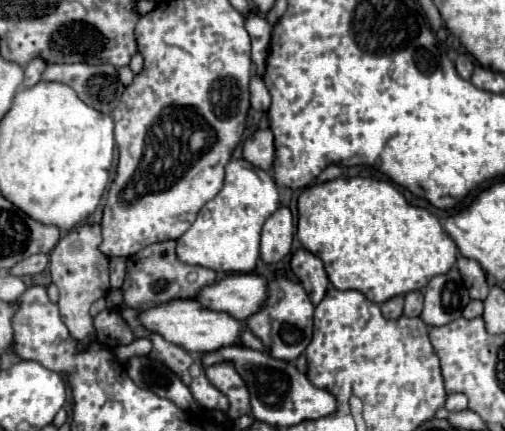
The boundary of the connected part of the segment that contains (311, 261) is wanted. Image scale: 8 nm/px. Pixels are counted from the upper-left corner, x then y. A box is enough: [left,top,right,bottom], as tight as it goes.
[291,249,329,305]

